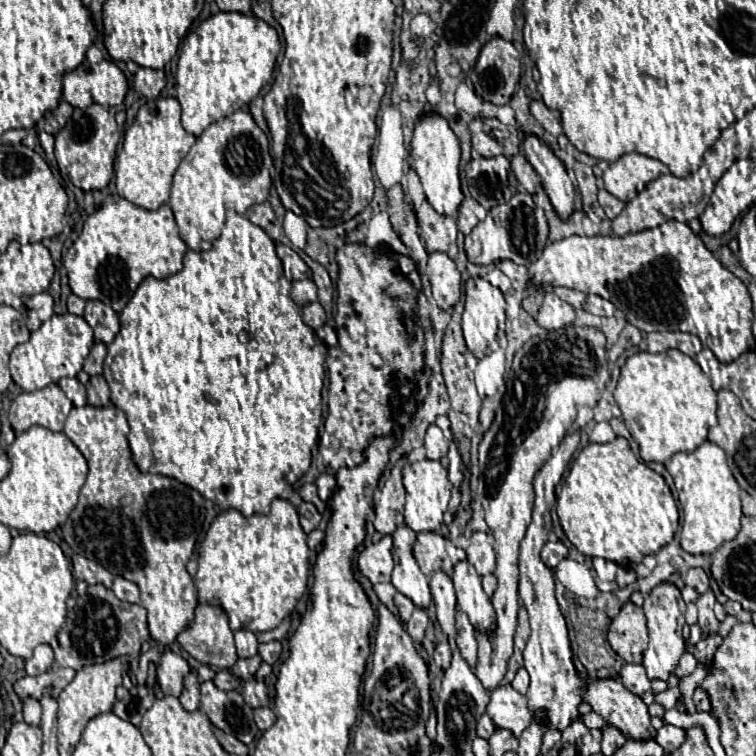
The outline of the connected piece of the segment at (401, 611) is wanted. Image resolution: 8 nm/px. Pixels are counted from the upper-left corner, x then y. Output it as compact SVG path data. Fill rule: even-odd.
M396 592L396 596L394 596L394 604L396 604L396 608L398 608L398 620L400 620L402 624L406 624L406 622L410 620L412 612L414 612L414 604L412 604L406 596L402 596L402 594L398 594L398 592Z

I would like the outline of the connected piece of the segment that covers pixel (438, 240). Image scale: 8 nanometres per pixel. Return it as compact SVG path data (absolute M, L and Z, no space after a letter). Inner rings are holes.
M428 202L416 210L416 216L420 238L426 242L428 254L448 252L450 244L456 244L456 218L440 216Z

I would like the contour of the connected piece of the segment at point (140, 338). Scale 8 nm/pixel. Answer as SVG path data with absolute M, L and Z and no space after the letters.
M234 210L226 212L226 226L222 234L214 240L212 248L206 252L188 250L184 256L184 268L164 280L146 278L132 300L120 314L120 332L114 342L108 346L108 356L104 360L104 378L110 386L110 400L116 408L126 414L130 424L128 444L132 450L132 460L140 472L160 474L174 478L194 490L198 490L206 500L214 502L222 512L238 510L246 518L254 514L268 514L270 502L284 492L286 486L298 482L310 468L312 448L318 442L318 430L323 424L322 386L324 386L324 360L326 360L326 344L316 336L316 332L302 322L302 310L290 298L290 282L284 278L282 262L276 256L274 242L266 236L266 232L254 226L248 218L236 214Z

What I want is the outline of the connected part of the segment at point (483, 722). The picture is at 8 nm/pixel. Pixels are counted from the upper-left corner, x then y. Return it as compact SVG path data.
M484 714L484 716L478 720L478 736L484 738L484 740L488 740L488 738L494 734L494 730L496 730L494 722L490 720L488 714Z

